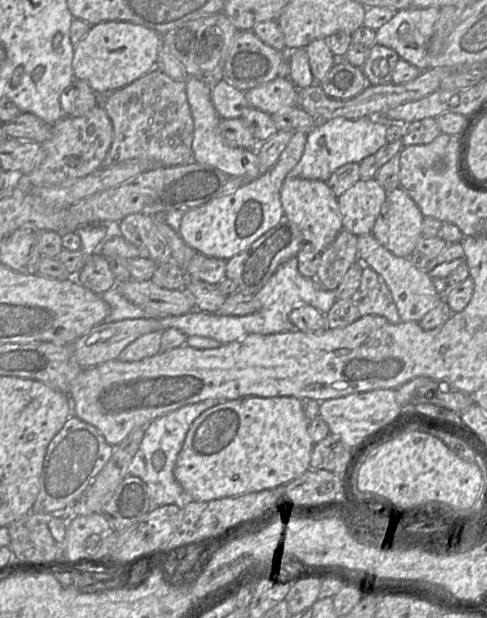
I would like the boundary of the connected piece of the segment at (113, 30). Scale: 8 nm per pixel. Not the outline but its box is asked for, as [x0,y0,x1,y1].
[72,21,162,105]

